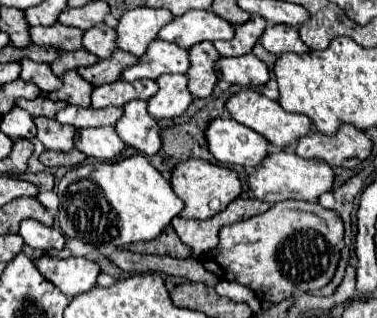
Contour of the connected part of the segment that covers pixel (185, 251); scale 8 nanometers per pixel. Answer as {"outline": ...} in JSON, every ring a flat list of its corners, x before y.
{"outline":[[167,225,157,239,131,243,129,249,135,253,155,253,155,255,169,255,169,257,177,257,177,259,193,257,191,247,181,243,181,239,175,235,175,229,171,225]]}

